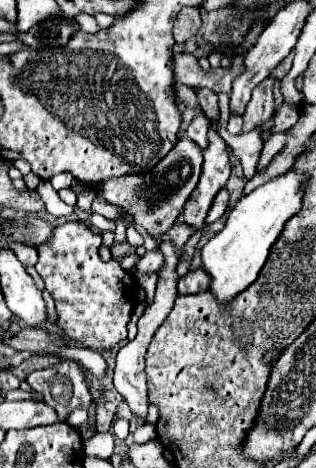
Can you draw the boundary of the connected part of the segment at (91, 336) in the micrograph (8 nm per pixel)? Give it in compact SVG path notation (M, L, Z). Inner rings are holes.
M68 221L54 229L52 243L38 249L36 271L56 301L62 335L84 343L84 347L112 349L126 339L126 325L138 303L138 285L134 283L134 277L120 267L120 259L134 253L134 247L126 241L120 245L114 243L112 261L102 261L98 251L100 235L92 233L90 227L80 221Z

